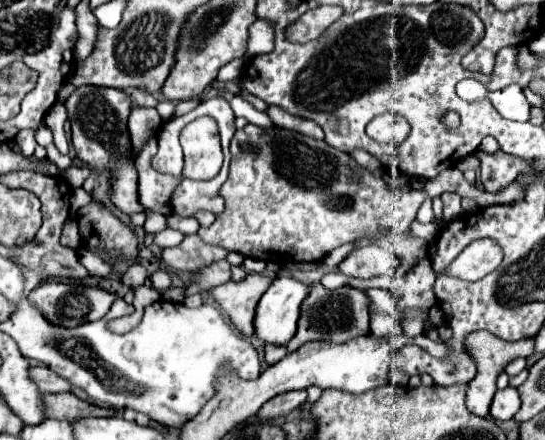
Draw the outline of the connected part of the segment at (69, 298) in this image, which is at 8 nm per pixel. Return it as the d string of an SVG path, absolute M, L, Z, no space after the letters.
M47 281L47 283L41 283L39 287L35 287L31 293L29 293L29 301L47 317L47 321L55 323L55 325L63 325L63 327L73 327L73 325L83 325L83 321L97 321L101 319L111 303L117 299L117 295L113 293L107 293L99 287L85 287L85 285L75 285L75 283L53 283L53 281Z

